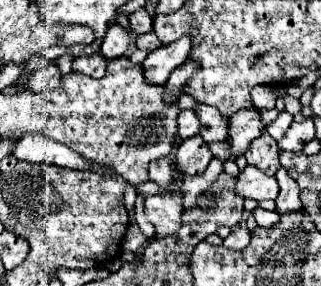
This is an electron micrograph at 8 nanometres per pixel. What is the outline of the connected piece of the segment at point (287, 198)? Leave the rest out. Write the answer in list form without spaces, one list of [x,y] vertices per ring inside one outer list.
[[[281,166],[275,174],[277,182],[279,182],[279,196],[277,196],[277,212],[291,212],[291,210],[301,210],[301,200],[299,200],[299,184],[293,182],[293,178],[289,176],[289,172]]]

